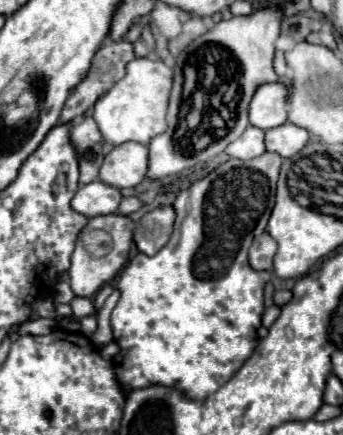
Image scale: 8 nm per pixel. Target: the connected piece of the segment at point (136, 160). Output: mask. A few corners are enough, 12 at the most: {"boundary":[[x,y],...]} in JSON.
{"boundary":[[138,142],[116,146],[100,168],[114,188],[138,186],[148,150]]}

